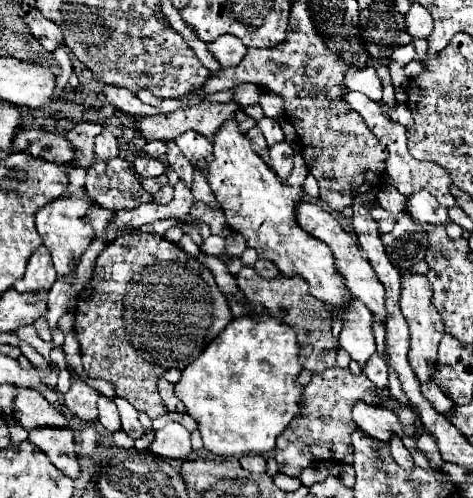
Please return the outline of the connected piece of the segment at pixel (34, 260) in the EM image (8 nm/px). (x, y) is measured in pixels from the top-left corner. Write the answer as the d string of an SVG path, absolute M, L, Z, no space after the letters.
M40 246L30 256L24 278L18 280L14 284L14 288L18 292L38 292L38 294L46 294L54 282L56 282L56 270L54 270L54 264L50 262L50 252L44 246Z

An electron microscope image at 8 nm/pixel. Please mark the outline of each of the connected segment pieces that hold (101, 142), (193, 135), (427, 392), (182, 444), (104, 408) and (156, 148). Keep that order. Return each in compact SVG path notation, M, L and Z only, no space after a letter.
M102 130L96 138L96 144L94 144L94 152L100 160L112 160L118 156L118 140L116 136L112 136L108 130Z
M184 132L176 138L176 144L192 164L206 160L212 154L212 142L198 132Z
M424 382L422 384L422 394L430 400L434 410L440 412L440 414L450 414L456 408L456 404L436 386L436 382Z
M170 422L168 426L156 432L154 442L150 444L150 452L168 460L184 460L192 452L190 432L184 426Z
M100 395L97 401L98 420L108 432L121 430L121 420L113 399Z
M152 140L152 142L148 142L146 144L146 148L144 148L144 152L146 154L150 154L150 156L154 156L154 158L162 158L164 154L166 154L166 142L164 140Z

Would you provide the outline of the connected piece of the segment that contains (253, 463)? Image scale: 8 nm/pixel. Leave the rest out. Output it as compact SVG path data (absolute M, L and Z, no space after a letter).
M248 454L240 458L240 464L244 470L248 470L252 476L262 476L266 472L266 458L258 454Z

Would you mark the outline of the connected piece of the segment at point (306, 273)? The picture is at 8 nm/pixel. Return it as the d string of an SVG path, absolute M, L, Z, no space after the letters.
M230 118L214 134L214 160L208 164L208 176L206 178L208 178L208 184L210 184L212 192L216 194L216 198L222 204L222 212L226 216L228 226L232 230L240 232L246 238L246 244L250 248L254 248L260 258L266 258L266 260L274 262L284 276L302 276L310 286L310 294L316 296L318 300L322 300L332 316L334 314L344 314L350 308L352 294L346 286L344 276L338 274L338 270L336 270L336 264L334 264L336 260L332 258L330 248L326 248L324 242L318 242L314 236L306 234L294 222L294 206L302 200L302 182L308 176L308 168L306 168L300 150L296 150L294 155L295 163L292 174L290 174L290 178L286 178L286 182L282 182L282 178L278 178L274 174L274 170L270 170L270 166L266 166L266 162L254 152L248 136L244 132L240 132L240 122L236 118Z

